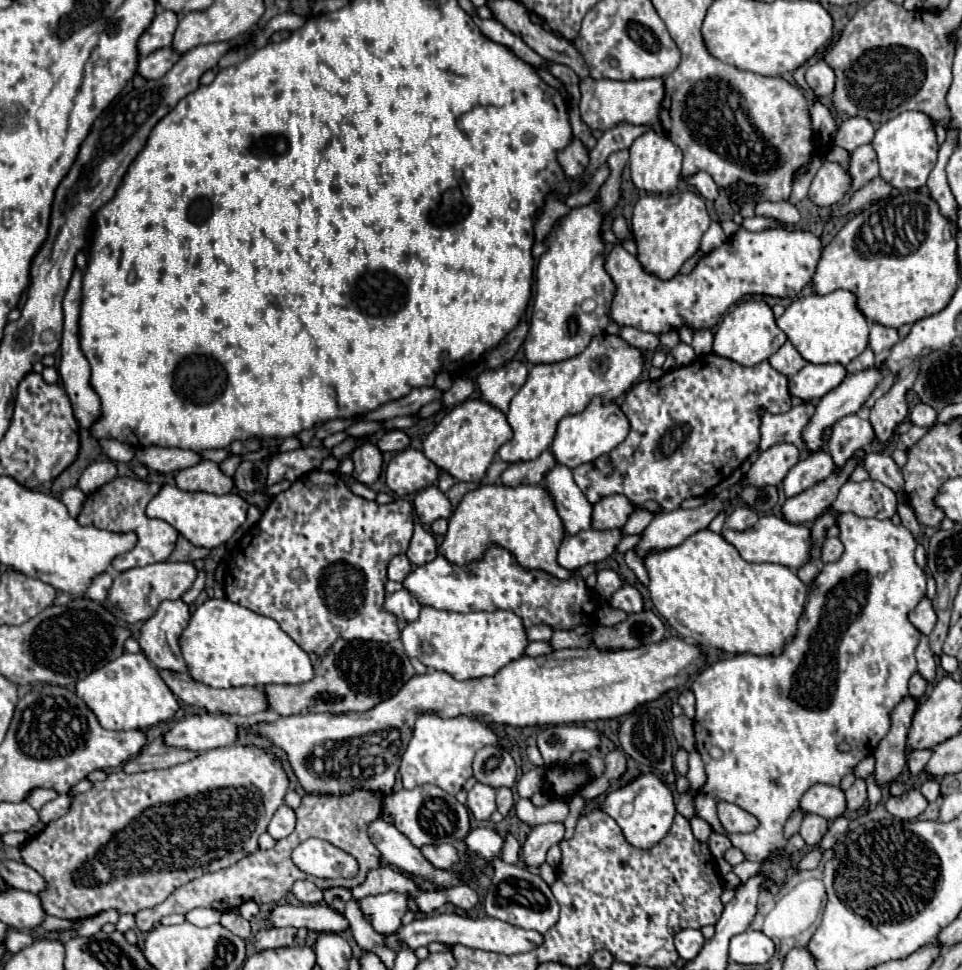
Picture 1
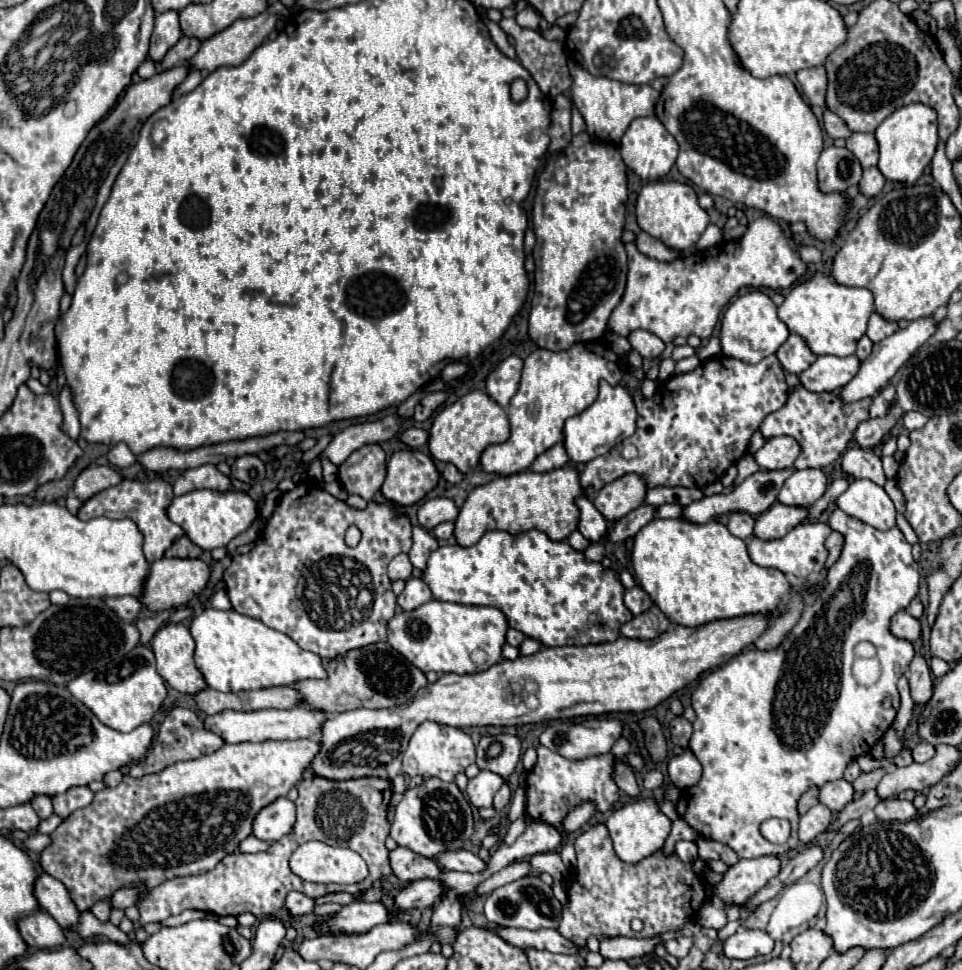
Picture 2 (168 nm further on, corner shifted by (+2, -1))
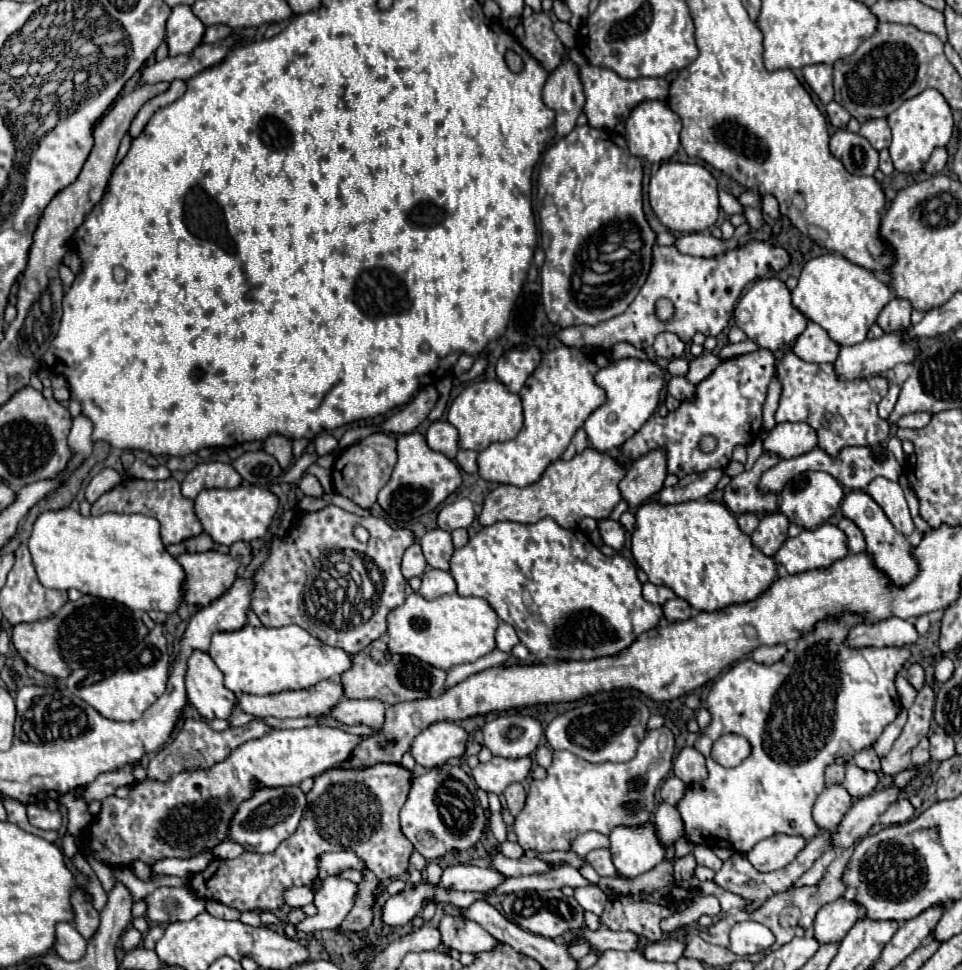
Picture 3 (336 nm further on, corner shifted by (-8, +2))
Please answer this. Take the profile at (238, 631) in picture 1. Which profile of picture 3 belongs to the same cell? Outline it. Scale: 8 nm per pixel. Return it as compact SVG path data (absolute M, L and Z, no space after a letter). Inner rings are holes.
M244 625L238 631L222 631L212 635L212 645L208 649L208 655L218 665L218 669L224 673L224 685L234 693L254 693L254 695L272 695L288 689L306 689L316 685L322 679L336 677L350 669L350 657L338 647L330 647L314 639L308 631L304 631L298 625L288 627L252 627Z

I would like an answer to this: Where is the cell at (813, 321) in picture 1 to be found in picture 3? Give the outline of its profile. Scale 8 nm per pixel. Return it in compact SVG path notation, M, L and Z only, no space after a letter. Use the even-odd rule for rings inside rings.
M828 253L810 259L792 291L792 303L802 315L828 331L830 339L844 345L858 345L866 339L868 329L876 323L882 307L892 299L892 291L872 271L852 265L838 253Z

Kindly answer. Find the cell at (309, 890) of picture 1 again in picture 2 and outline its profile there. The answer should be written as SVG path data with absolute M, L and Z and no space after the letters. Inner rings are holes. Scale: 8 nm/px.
M290 892L290 894L286 896L286 908L290 910L292 916L302 916L302 914L312 912L314 900L310 900L308 896L304 896L304 894L300 894L300 892Z

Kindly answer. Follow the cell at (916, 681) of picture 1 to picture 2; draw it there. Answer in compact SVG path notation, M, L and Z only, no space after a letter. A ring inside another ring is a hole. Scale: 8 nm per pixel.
M902 676L902 678L898 680L898 692L900 692L902 704L900 704L898 714L896 714L894 722L892 722L892 728L898 732L900 738L904 738L904 730L906 730L906 726L908 726L912 714L914 714L914 706L912 706L912 698L910 698L910 688L908 688L906 676Z

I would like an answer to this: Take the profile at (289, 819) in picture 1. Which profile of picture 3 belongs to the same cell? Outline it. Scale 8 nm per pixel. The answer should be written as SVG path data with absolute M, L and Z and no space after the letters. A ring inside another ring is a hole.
M276 787L276 789L258 789L248 801L240 805L232 819L230 839L242 843L248 851L256 853L270 853L274 851L284 839L288 839L306 809L306 797L300 787Z

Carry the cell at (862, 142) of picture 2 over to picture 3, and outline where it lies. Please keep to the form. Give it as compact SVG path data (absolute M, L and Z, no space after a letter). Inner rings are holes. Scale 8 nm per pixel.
M870 119L862 125L860 135L866 137L870 141L870 145L876 151L882 151L890 145L890 127L886 123L886 119Z

